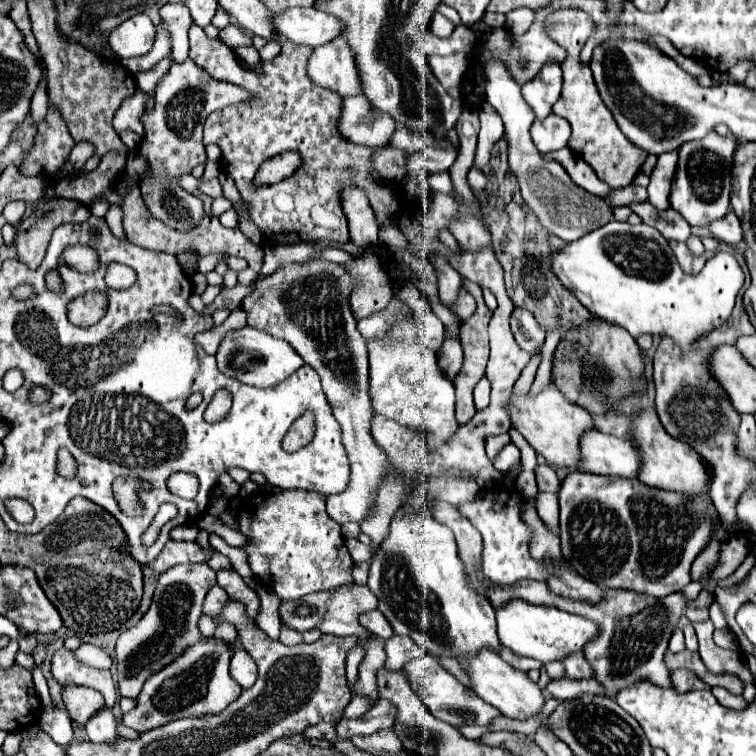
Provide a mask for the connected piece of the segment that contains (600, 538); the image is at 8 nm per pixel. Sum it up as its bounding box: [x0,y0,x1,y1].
[560,473,728,597]

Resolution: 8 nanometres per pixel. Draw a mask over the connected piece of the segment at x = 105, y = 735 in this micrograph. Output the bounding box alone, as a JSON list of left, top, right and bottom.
[86,707,118,743]

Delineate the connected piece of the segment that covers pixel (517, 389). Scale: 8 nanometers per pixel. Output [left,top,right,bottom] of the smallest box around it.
[513,351,541,395]

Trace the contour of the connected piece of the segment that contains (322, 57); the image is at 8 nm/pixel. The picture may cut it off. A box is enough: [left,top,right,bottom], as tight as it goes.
[306,37,360,97]

